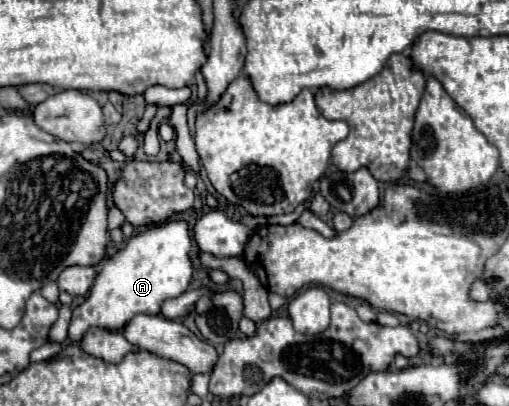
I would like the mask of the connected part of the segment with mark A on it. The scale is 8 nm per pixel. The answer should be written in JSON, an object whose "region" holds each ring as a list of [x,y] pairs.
{"region":[[[168,220],[132,236],[116,256],[108,258],[102,272],[96,276],[90,296],[72,312],[68,338],[80,342],[90,326],[120,330],[134,314],[158,314],[164,300],[176,298],[188,290],[196,258],[192,248],[194,238],[186,220]]]}

